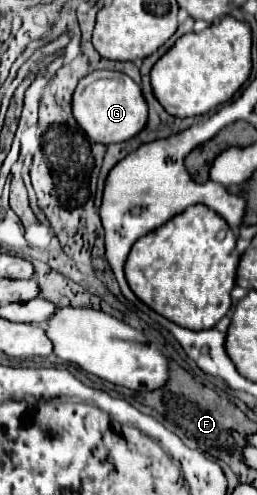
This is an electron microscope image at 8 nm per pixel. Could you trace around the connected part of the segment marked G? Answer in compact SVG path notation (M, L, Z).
M93 71L83 77L73 93L73 115L85 133L103 145L123 143L145 129L149 111L141 87L119 71Z

